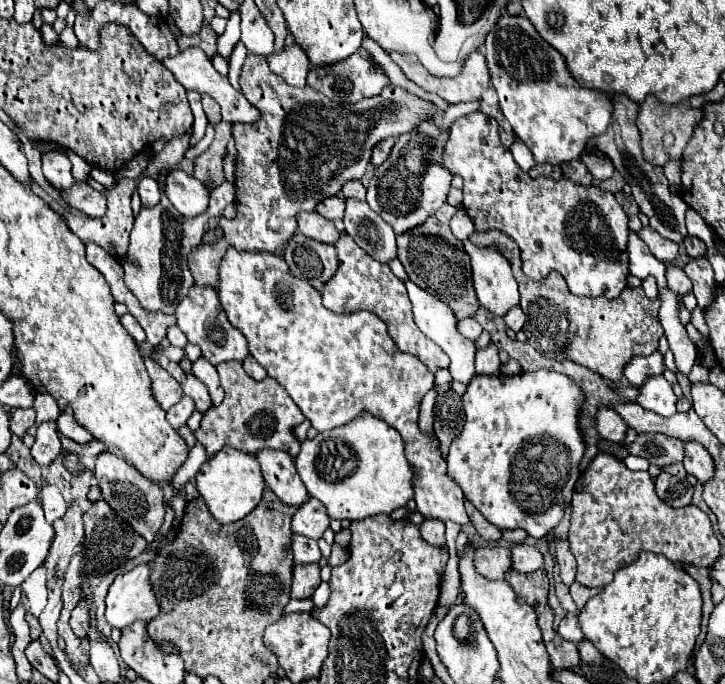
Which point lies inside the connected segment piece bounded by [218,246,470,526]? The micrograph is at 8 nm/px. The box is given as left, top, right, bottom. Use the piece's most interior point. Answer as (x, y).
(333, 366)

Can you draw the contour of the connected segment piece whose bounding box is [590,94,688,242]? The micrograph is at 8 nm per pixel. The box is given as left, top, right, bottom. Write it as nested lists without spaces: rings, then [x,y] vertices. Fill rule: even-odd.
[[[618,94],[612,98],[614,100],[614,114],[612,114],[612,124],[610,128],[594,138],[590,144],[598,150],[602,150],[606,156],[610,156],[610,160],[614,162],[614,168],[628,180],[630,188],[632,188],[632,196],[638,204],[638,208],[650,218],[650,226],[664,238],[670,238],[674,242],[682,242],[686,238],[686,220],[684,214],[688,210],[686,202],[678,196],[672,194],[668,188],[668,180],[662,172],[662,168],[658,166],[650,166],[646,160],[642,160],[642,146],[640,146],[640,134],[638,134],[638,126],[636,126],[636,114],[638,114],[638,104],[632,102],[630,98]]]

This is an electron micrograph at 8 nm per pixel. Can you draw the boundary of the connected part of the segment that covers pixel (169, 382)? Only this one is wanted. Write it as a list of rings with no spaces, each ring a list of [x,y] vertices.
[[[144,358],[144,364],[146,364],[150,380],[152,380],[154,398],[160,402],[160,406],[164,410],[168,410],[170,406],[174,406],[182,398],[182,388],[178,386],[178,382],[162,366],[158,366],[156,360]]]

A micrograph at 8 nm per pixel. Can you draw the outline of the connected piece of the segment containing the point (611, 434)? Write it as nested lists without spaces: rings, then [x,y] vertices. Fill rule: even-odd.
[[[612,408],[598,410],[596,422],[598,422],[600,436],[610,442],[624,442],[626,432],[630,428],[630,426],[626,426],[626,422],[622,422],[622,418],[618,418],[618,412]]]

